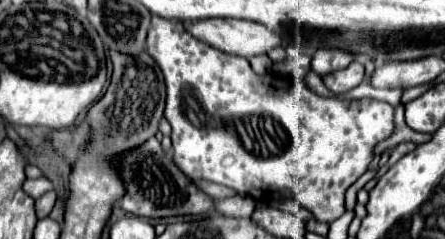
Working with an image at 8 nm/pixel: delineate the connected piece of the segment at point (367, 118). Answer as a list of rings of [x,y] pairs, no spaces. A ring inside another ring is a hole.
[[[154,17],[152,25],[150,25],[150,33],[148,33],[148,41],[146,41],[146,49],[148,53],[154,57],[154,61],[160,65],[164,81],[166,81],[166,119],[172,125],[172,149],[174,149],[174,163],[186,173],[190,175],[194,181],[204,179],[204,181],[212,181],[212,183],[220,183],[226,185],[230,189],[234,189],[240,195],[252,195],[254,199],[262,197],[262,191],[292,191],[294,199],[308,209],[318,221],[324,223],[332,223],[334,219],[338,219],[344,213],[344,193],[346,189],[368,171],[368,165],[374,159],[374,149],[386,141],[388,137],[392,137],[394,133],[394,107],[386,101],[378,101],[378,99],[358,99],[358,101],[340,101],[340,99],[332,99],[332,97],[320,97],[316,93],[312,93],[306,87],[300,87],[298,93],[292,91],[292,77],[274,77],[274,75],[256,75],[248,63],[248,59],[238,57],[238,55],[228,55],[224,51],[218,51],[210,45],[206,45],[204,41],[194,39],[190,33],[186,33],[186,29],[182,25],[174,25],[174,21],[162,21],[162,17]]]

